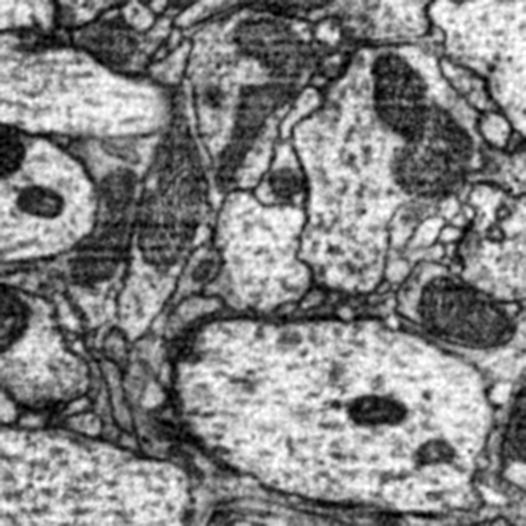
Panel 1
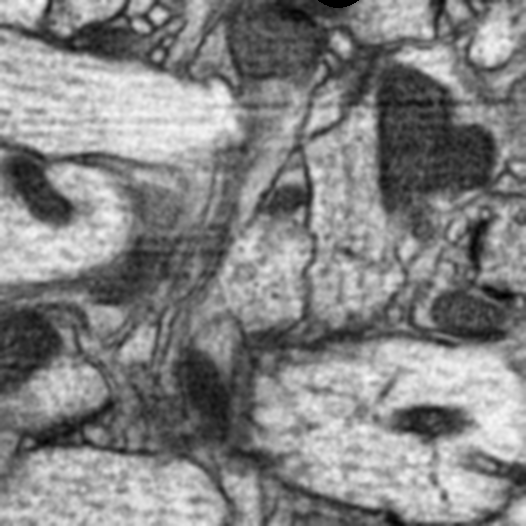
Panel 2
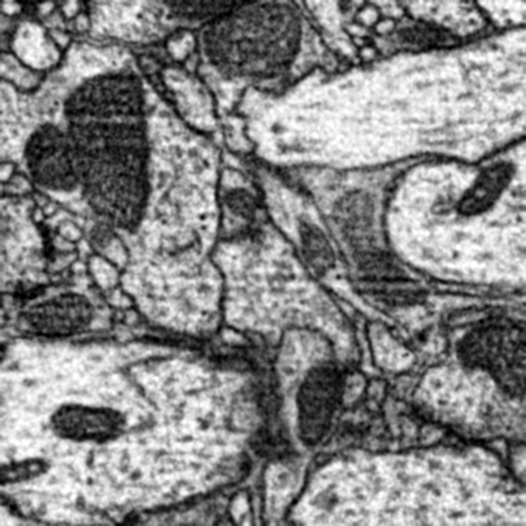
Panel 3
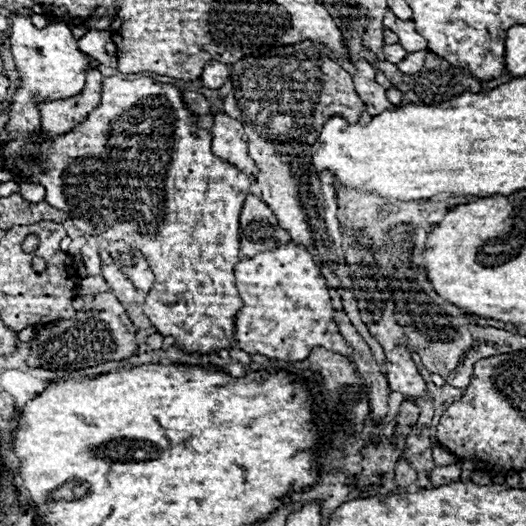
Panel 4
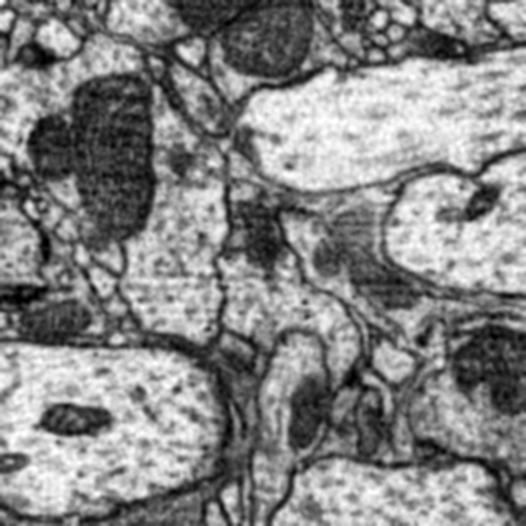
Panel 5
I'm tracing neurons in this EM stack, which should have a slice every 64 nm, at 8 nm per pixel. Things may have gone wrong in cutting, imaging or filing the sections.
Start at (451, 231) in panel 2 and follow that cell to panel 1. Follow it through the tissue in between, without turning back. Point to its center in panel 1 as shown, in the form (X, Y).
(449, 207)

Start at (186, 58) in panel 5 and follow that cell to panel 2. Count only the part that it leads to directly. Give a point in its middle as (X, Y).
(339, 41)

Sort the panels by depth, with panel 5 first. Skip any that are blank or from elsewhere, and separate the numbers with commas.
5, 3, 2, 4, 1

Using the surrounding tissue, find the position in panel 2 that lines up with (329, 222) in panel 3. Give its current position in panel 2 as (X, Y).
(196, 222)

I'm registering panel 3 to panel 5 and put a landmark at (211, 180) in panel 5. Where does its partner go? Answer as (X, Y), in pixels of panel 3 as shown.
(203, 176)

